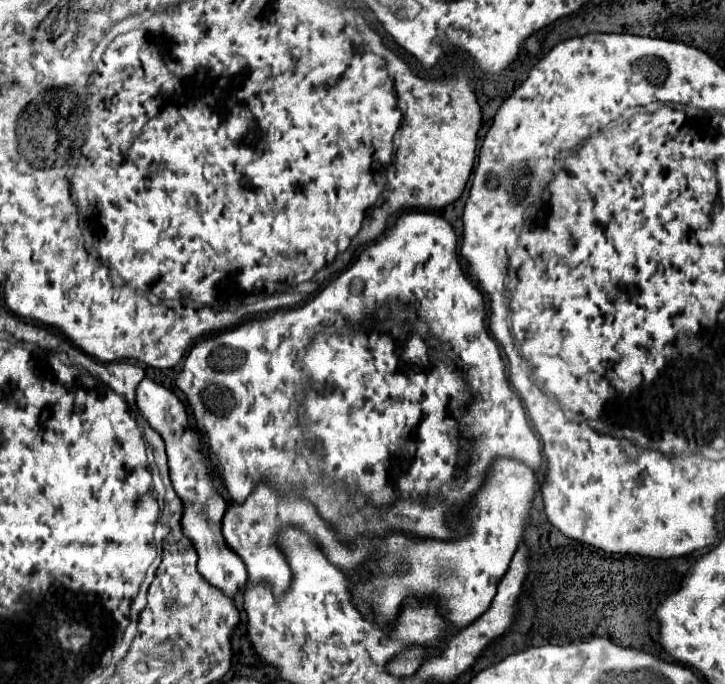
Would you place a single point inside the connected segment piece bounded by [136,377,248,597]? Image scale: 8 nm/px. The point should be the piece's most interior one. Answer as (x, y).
(192, 471)

